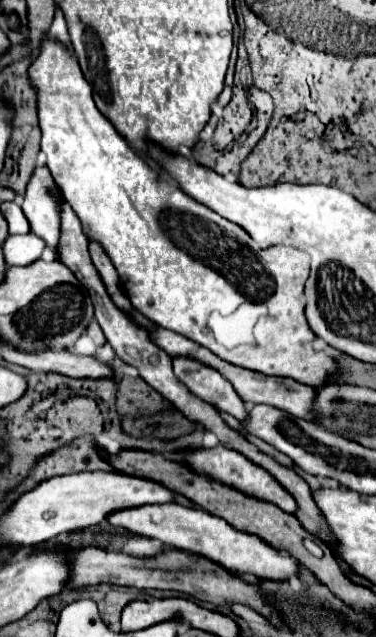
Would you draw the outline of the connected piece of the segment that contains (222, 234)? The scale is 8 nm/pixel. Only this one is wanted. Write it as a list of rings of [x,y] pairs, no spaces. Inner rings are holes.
[[[51,35],[43,41],[45,47],[41,47],[39,57],[33,61],[29,77],[37,87],[39,127],[43,131],[41,151],[45,153],[45,163],[65,201],[79,217],[87,239],[97,241],[109,255],[133,307],[157,325],[207,347],[227,363],[321,387],[327,375],[335,373],[337,367],[329,353],[317,351],[315,333],[309,329],[303,313],[303,285],[309,277],[307,253],[285,245],[275,245],[263,251],[255,245],[251,235],[241,229],[241,225],[235,225],[209,207],[197,203],[193,197],[183,193],[179,185],[163,181],[163,173],[137,155],[111,121],[107,121],[107,117],[103,117],[95,107],[91,87],[71,53]],[[213,317],[215,323],[223,321],[219,325],[221,329],[211,329]],[[247,333],[255,337],[253,343],[247,339]]]

